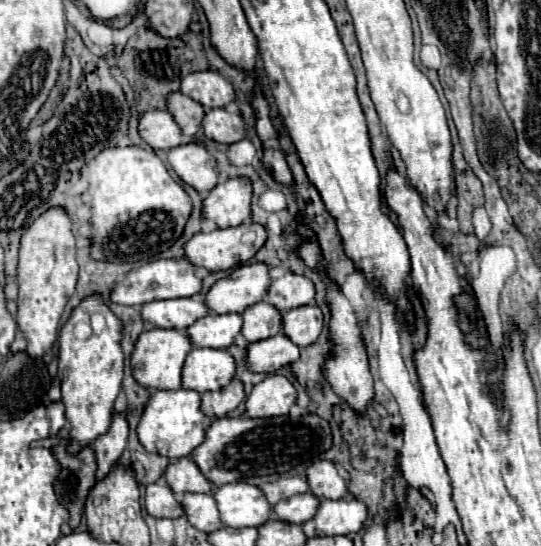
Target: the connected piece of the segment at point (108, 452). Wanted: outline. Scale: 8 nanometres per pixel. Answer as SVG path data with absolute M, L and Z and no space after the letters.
M126 412L114 414L110 430L94 440L94 452L98 460L98 472L96 472L98 480L104 478L110 472L110 468L120 460L126 446L126 438L128 438Z

